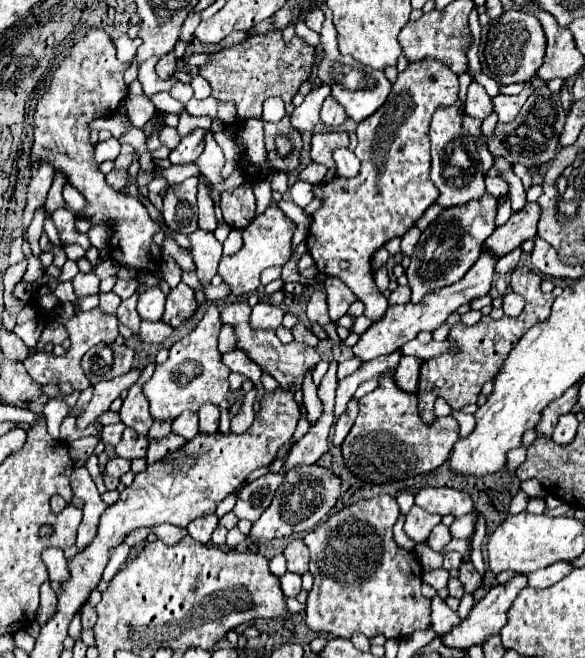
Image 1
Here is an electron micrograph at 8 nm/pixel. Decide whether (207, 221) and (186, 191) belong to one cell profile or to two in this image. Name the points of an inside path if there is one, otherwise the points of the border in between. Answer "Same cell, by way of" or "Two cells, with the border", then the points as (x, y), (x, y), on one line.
Two cells, with the border (198, 229), (198, 223), (196, 223), (198, 213), (197, 194), (199, 184), (201, 183)

